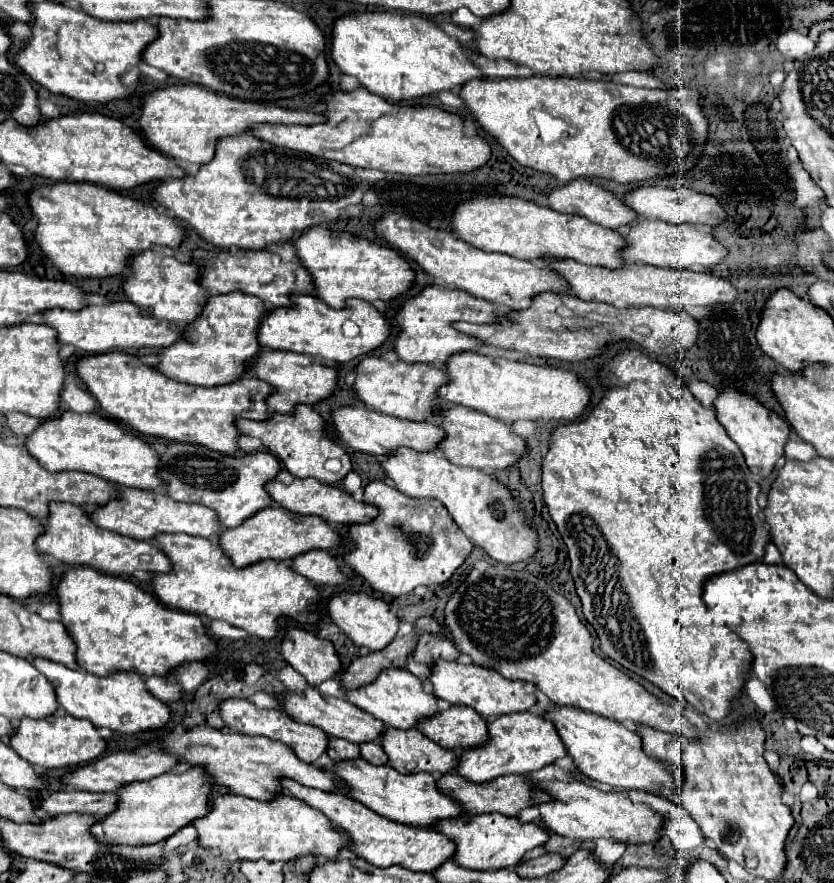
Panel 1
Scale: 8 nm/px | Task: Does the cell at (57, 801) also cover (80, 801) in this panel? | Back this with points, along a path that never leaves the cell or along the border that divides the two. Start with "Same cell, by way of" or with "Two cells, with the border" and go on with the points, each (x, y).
Same cell, by way of (67, 807)

